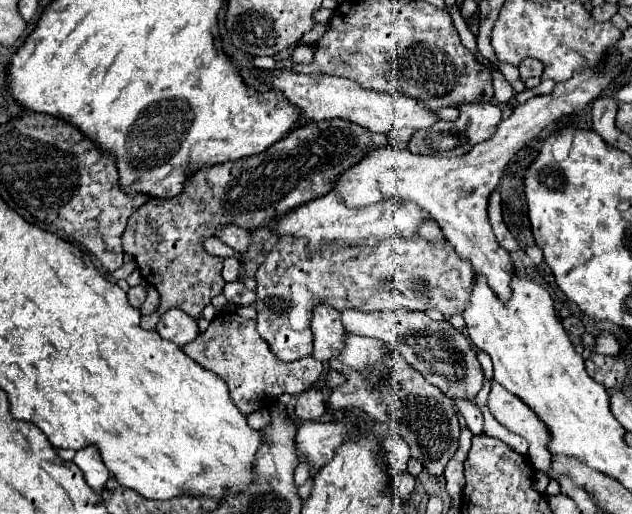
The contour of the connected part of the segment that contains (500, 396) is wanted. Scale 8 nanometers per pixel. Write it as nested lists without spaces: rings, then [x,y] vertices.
[[[494,379],[491,380],[491,391],[488,397],[488,409],[496,417],[498,423],[508,427],[510,431],[522,435],[530,445],[530,461],[532,465],[546,473],[550,465],[544,465],[544,447],[550,441],[550,431],[546,431],[546,425],[522,403],[516,395],[508,393],[504,387],[500,387]]]

